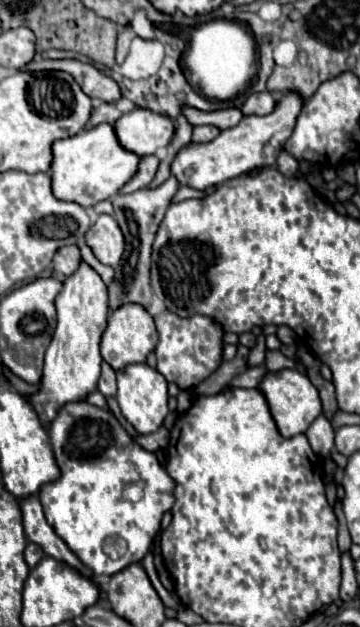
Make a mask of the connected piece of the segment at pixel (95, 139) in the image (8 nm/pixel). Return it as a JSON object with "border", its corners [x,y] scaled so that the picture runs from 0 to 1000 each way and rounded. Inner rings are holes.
{"border":[[[275,198],[253,207],[219,211],[214,217],[158,223],[147,230],[147,262],[142,262],[142,284],[147,284],[147,309],[164,319],[214,322],[236,332],[297,319],[331,306],[342,293],[353,293],[386,268],[386,249],[375,242],[347,239],[319,214],[314,198]]]}

